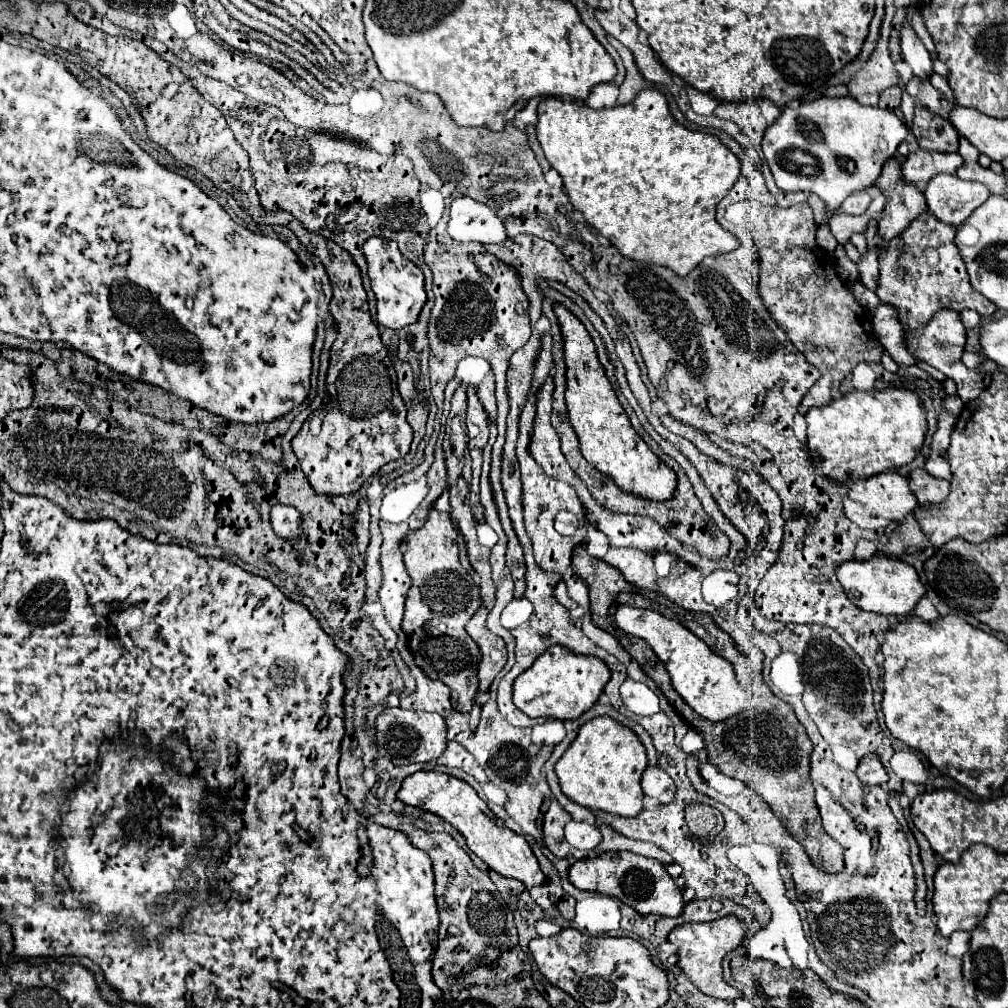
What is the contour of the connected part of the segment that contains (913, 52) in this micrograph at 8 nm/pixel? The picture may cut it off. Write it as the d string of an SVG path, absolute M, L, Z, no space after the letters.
M907 20L903 30L901 30L901 52L903 52L903 60L911 66L913 74L921 80L927 80L933 74L931 68L931 56L925 48L925 44L919 40L919 36L915 34L915 30L911 28L911 22Z

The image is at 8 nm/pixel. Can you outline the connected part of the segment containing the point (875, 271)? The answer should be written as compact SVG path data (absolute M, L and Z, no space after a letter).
M869 248L869 252L861 256L861 262L857 264L857 268L859 268L859 274L861 274L861 282L869 290L875 290L877 278L879 278L879 258L877 258L877 250L875 248Z

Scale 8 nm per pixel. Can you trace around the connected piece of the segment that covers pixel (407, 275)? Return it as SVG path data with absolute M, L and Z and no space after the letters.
M369 238L363 246L367 264L369 264L369 280L371 280L371 290L377 296L377 314L379 314L379 324L387 326L391 330L401 330L403 326L415 324L421 308L427 302L425 294L425 276L423 270L417 268L409 258L403 258L399 254L399 246L395 240L387 238Z

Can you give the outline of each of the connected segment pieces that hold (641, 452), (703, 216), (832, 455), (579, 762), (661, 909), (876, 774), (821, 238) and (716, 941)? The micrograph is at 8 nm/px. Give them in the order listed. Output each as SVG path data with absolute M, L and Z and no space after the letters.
M555 306L555 314L559 318L565 340L565 364L567 364L565 400L569 420L579 436L585 460L593 464L599 472L609 476L619 488L623 488L629 494L657 502L671 498L675 492L677 474L649 450L649 446L631 426L615 390L611 388L605 376L605 368L597 360L595 344L589 332L565 306Z
M641 90L635 102L601 110L561 98L541 98L537 114L537 140L549 164L561 174L573 208L579 210L585 222L595 226L625 258L659 264L685 276L703 258L731 252L739 246L739 240L715 220L717 204L741 174L737 156L725 148L717 136L693 132L677 124L669 112L667 98L659 90Z
M885 388L885 390L851 390L849 394L831 400L827 406L811 408L807 412L807 448L813 464L831 480L841 484L871 478L875 474L887 472L891 468L901 468L911 464L925 440L927 422L921 400L915 392L905 388Z
M599 716L581 726L573 744L559 758L555 772L563 794L573 802L589 810L603 810L617 816L637 816L643 810L641 774L645 768L647 752L639 736L613 718Z
M605 852L595 858L585 858L569 868L569 880L579 890L599 892L621 900L639 914L679 916L685 908L683 894L675 880L667 874L665 866L653 858L645 858L631 852Z
M869 754L867 758L863 758L859 762L859 768L857 768L857 776L863 784L871 784L871 786L879 786L879 784L885 784L887 782L887 772L883 768L883 764L879 762L879 758L875 754Z
M829 222L819 224L819 228L817 228L817 242L819 242L819 246L821 246L823 250L827 250L827 252L833 252L833 250L837 248L837 240L833 238L833 234L831 234L831 230L829 230Z
M725 916L721 920L703 922L703 924L683 924L669 934L669 942L679 948L679 952L677 952L679 954L679 968L691 980L691 984L695 984L707 996L721 998L721 1000L735 1000L741 996L741 992L731 988L723 980L721 962L723 962L725 954L729 954L731 950L735 950L743 942L745 930L747 930L747 926L741 918Z

